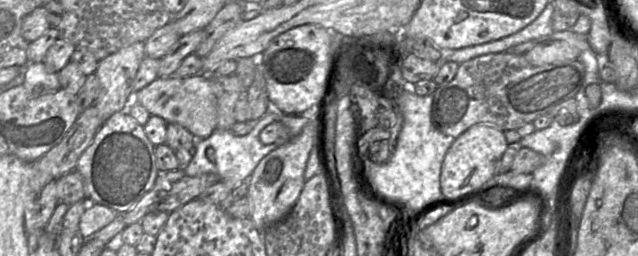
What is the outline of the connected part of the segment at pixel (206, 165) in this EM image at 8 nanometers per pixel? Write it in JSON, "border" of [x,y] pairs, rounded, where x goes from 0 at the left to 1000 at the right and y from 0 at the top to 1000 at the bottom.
{"border":[[[425,395],[420,398],[420,438],[444,453],[440,477],[450,496],[453,535],[436,539],[429,559],[417,566],[406,543],[409,516],[406,500],[397,500],[381,531],[371,531],[361,512],[340,500],[326,539],[307,547],[307,594],[288,664],[290,680],[299,691],[328,676],[340,680],[345,707],[353,715],[362,742],[371,734],[379,711],[389,707],[398,660],[418,602],[466,535],[484,480],[484,469],[472,449],[444,441]]]}

